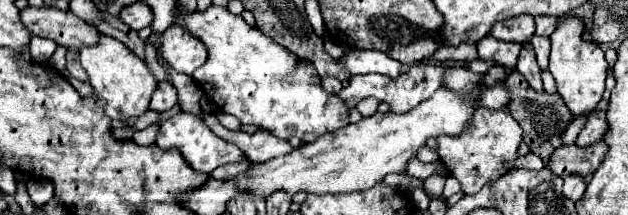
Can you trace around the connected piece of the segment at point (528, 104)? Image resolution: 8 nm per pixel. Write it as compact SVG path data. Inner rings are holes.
M513 71L515 75L509 75L509 79L505 79L505 85L511 93L511 103L509 103L509 113L513 115L513 119L521 125L523 129L523 141L529 145L529 151L539 155L543 161L547 161L553 151L561 145L561 133L567 129L567 125L571 123L573 115L569 115L569 109L565 107L561 95L549 95L549 93L537 93L533 91L523 75L519 71Z

